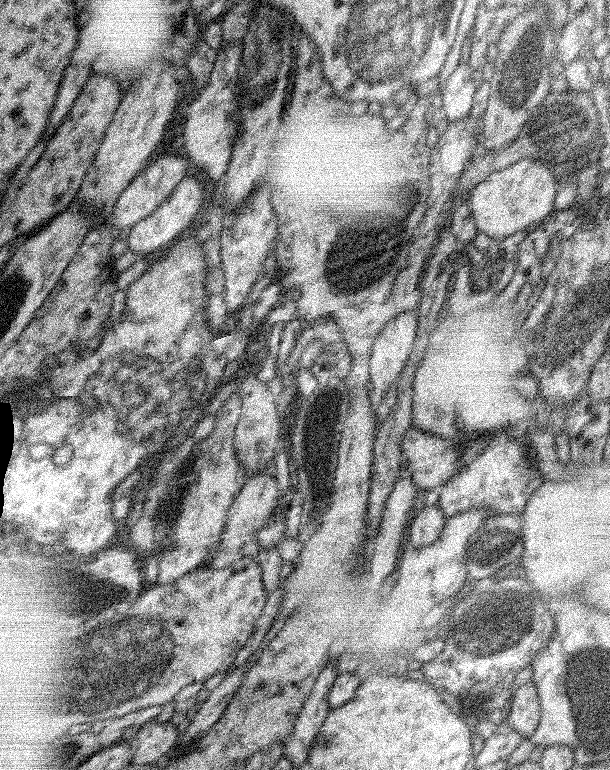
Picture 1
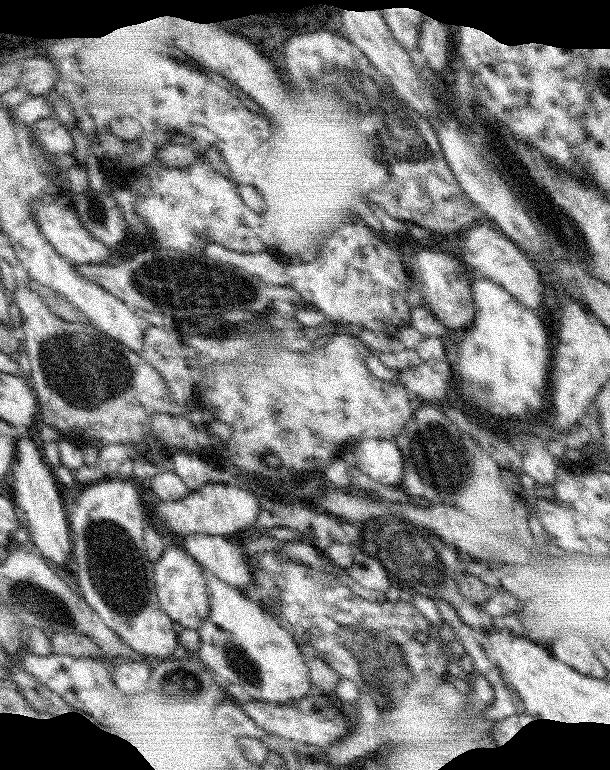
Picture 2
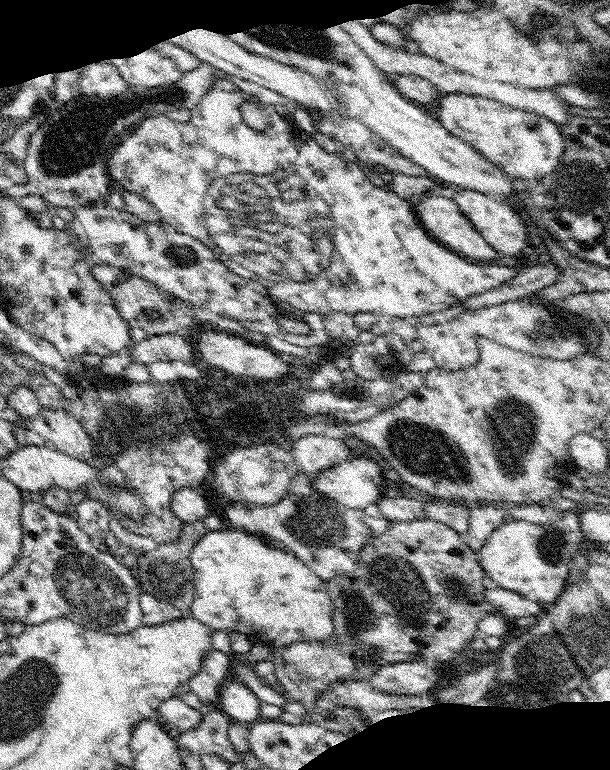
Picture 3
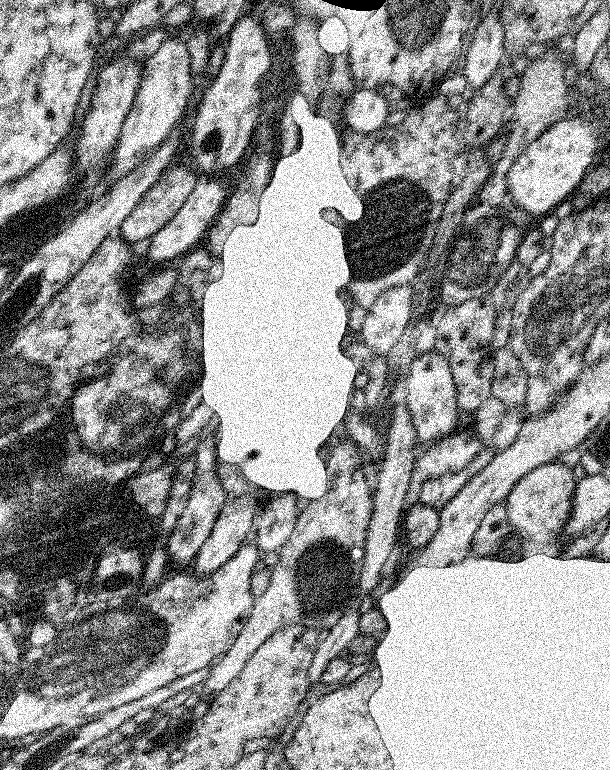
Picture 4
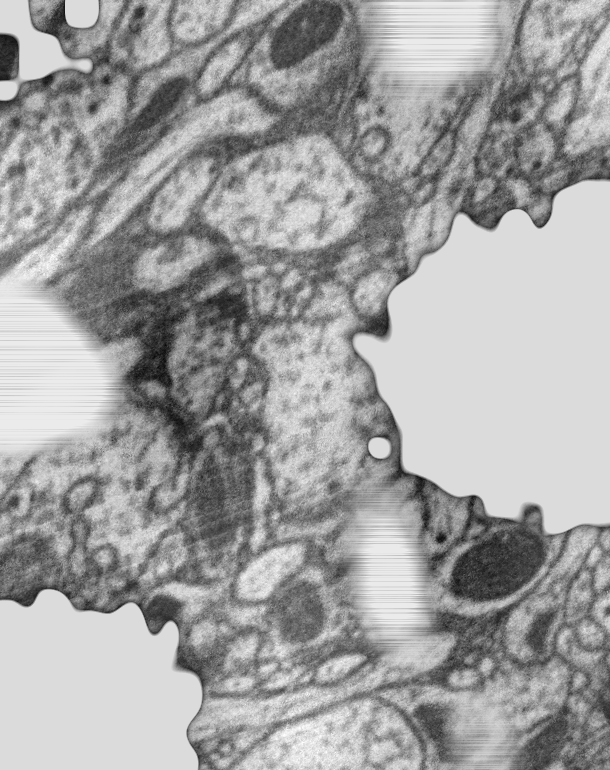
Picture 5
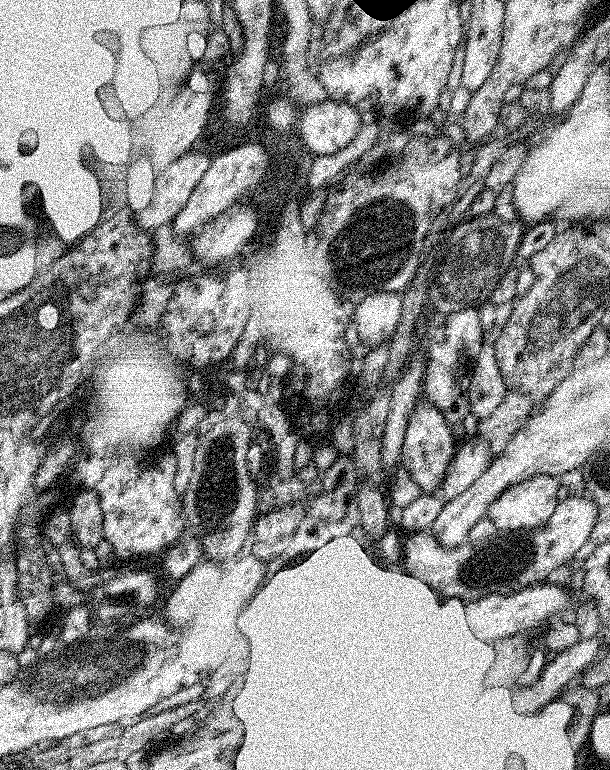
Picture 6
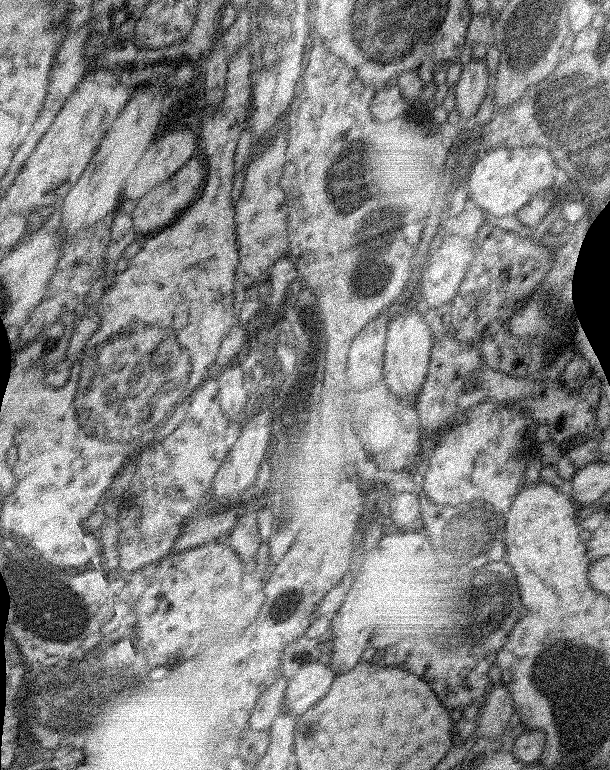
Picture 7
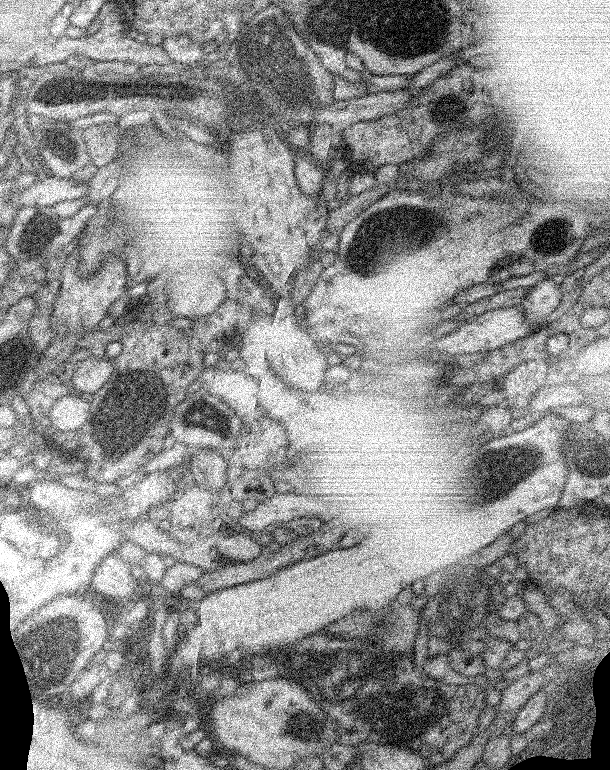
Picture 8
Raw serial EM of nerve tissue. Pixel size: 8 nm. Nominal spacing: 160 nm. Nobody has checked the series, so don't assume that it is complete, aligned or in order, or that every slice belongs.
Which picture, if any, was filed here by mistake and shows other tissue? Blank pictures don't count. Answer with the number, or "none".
8

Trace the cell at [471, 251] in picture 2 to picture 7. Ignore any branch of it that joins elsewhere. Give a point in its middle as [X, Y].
[162, 161]

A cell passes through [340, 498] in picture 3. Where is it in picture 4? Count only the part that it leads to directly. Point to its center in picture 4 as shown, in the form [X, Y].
[430, 391]

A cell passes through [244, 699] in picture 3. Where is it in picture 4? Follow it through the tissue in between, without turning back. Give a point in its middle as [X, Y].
[593, 498]

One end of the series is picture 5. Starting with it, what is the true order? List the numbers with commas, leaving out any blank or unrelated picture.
5, 2, 6, 4, 1, 7, 3

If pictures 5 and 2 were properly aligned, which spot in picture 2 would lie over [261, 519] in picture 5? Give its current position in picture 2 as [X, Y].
[174, 333]

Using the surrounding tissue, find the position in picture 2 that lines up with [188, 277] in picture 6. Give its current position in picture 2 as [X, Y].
[420, 275]

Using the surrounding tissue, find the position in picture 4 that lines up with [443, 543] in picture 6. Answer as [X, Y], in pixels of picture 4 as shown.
[452, 526]

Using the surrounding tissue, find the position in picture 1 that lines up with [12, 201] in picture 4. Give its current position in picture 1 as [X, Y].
[4, 189]

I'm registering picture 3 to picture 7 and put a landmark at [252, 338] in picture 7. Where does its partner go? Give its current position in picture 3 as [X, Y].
[329, 336]

